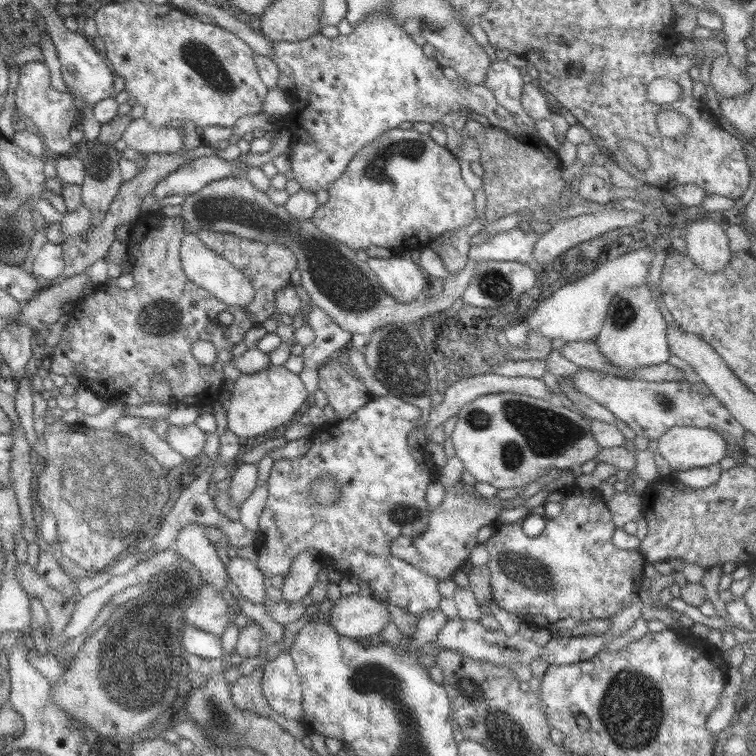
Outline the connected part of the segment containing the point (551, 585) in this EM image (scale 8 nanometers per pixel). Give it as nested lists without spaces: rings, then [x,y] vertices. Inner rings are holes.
[[[575,483],[561,486],[555,492],[549,492],[543,502],[530,509],[528,514],[538,514],[544,519],[544,528],[537,536],[525,535],[521,530],[521,521],[517,521],[502,524],[481,544],[489,552],[486,565],[489,568],[491,599],[495,606],[514,614],[533,628],[545,627],[564,618],[573,618],[577,622],[594,618],[602,621],[611,617],[618,611],[619,604],[629,601],[629,596],[643,587],[645,560],[637,550],[619,550],[611,544],[616,528],[597,488],[584,489]],[[548,501],[558,501],[561,505],[559,514],[553,518],[544,513]]]

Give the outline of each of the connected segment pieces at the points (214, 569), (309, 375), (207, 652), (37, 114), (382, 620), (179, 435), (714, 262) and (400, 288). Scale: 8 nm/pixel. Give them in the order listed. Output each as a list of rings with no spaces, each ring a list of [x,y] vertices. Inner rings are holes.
[[[183,524],[175,534],[172,545],[181,556],[198,572],[200,580],[215,586],[219,590],[227,588],[227,574],[219,560],[214,545],[207,540],[199,524]]]
[[[308,305],[305,317],[305,324],[311,328],[314,338],[309,346],[303,347],[300,355],[303,370],[298,378],[304,390],[313,394],[318,390],[318,370],[349,346],[351,335],[340,330],[319,308]]]
[[[185,626],[181,634],[181,646],[186,656],[193,655],[205,659],[216,659],[224,655],[219,636]]]
[[[23,63],[18,68],[18,82],[15,88],[14,107],[24,114],[33,126],[37,127],[37,133],[41,137],[43,146],[49,156],[61,156],[72,145],[69,140],[69,130],[77,127],[76,108],[71,96],[59,93],[49,84],[49,72],[44,63]]]
[[[365,593],[340,596],[332,606],[327,622],[353,641],[379,634],[390,620],[386,604]]]
[[[195,423],[187,426],[169,426],[165,434],[165,442],[188,461],[202,453],[205,434],[206,432],[197,428]]]
[[[710,218],[685,222],[683,242],[693,264],[707,273],[723,269],[731,257],[726,234]]]
[[[407,251],[389,258],[367,257],[366,264],[381,289],[399,303],[413,301],[426,292],[426,276]]]

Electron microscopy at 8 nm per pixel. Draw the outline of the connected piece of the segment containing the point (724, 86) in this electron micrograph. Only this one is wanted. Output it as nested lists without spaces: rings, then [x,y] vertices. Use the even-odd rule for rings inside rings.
[[[726,54],[712,56],[709,68],[709,84],[715,91],[716,96],[737,96],[745,94],[753,85],[753,81],[745,77],[735,68]]]

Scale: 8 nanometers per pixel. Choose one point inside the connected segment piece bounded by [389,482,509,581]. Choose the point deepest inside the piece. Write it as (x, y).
(449, 535)

